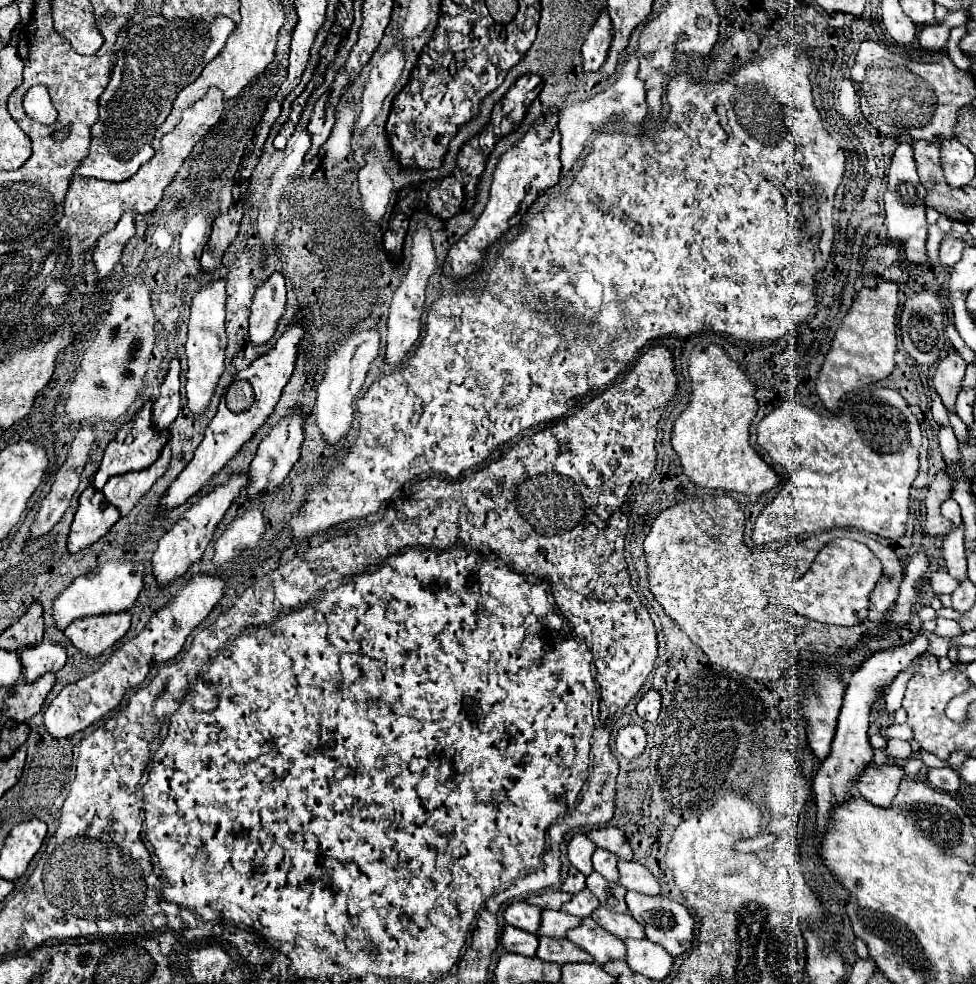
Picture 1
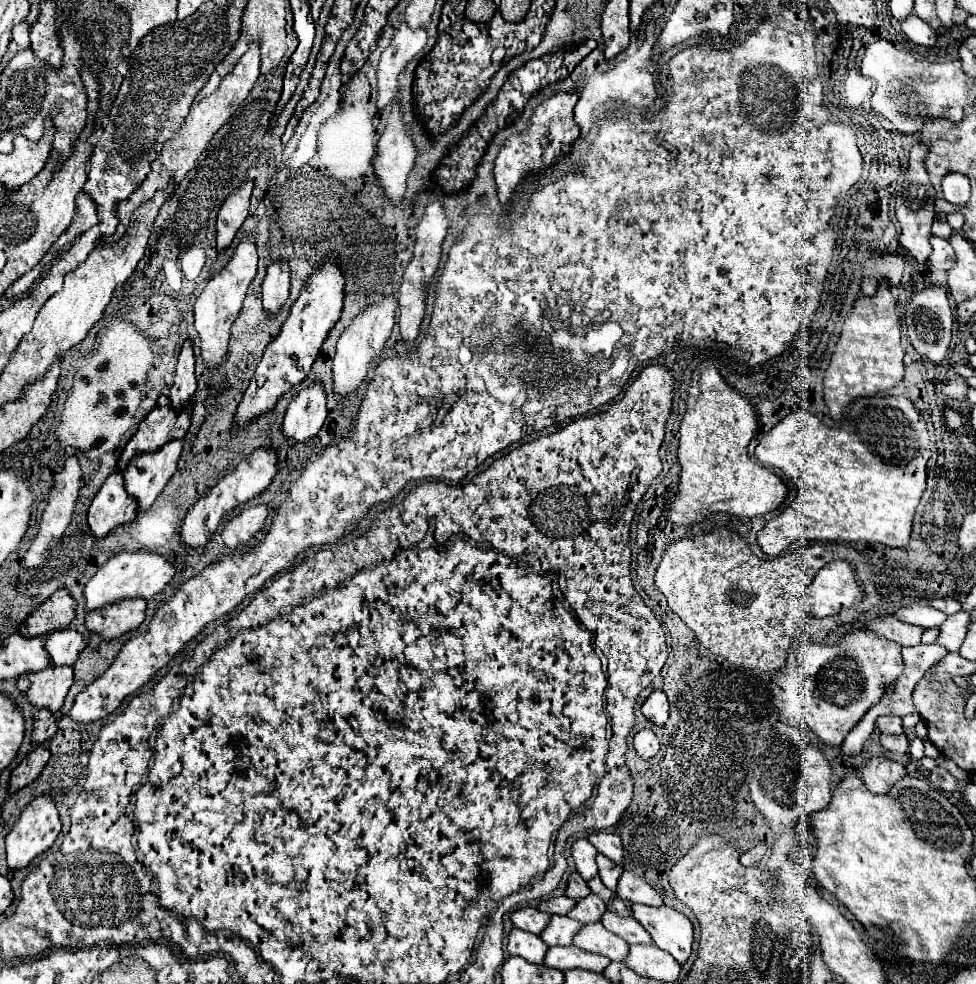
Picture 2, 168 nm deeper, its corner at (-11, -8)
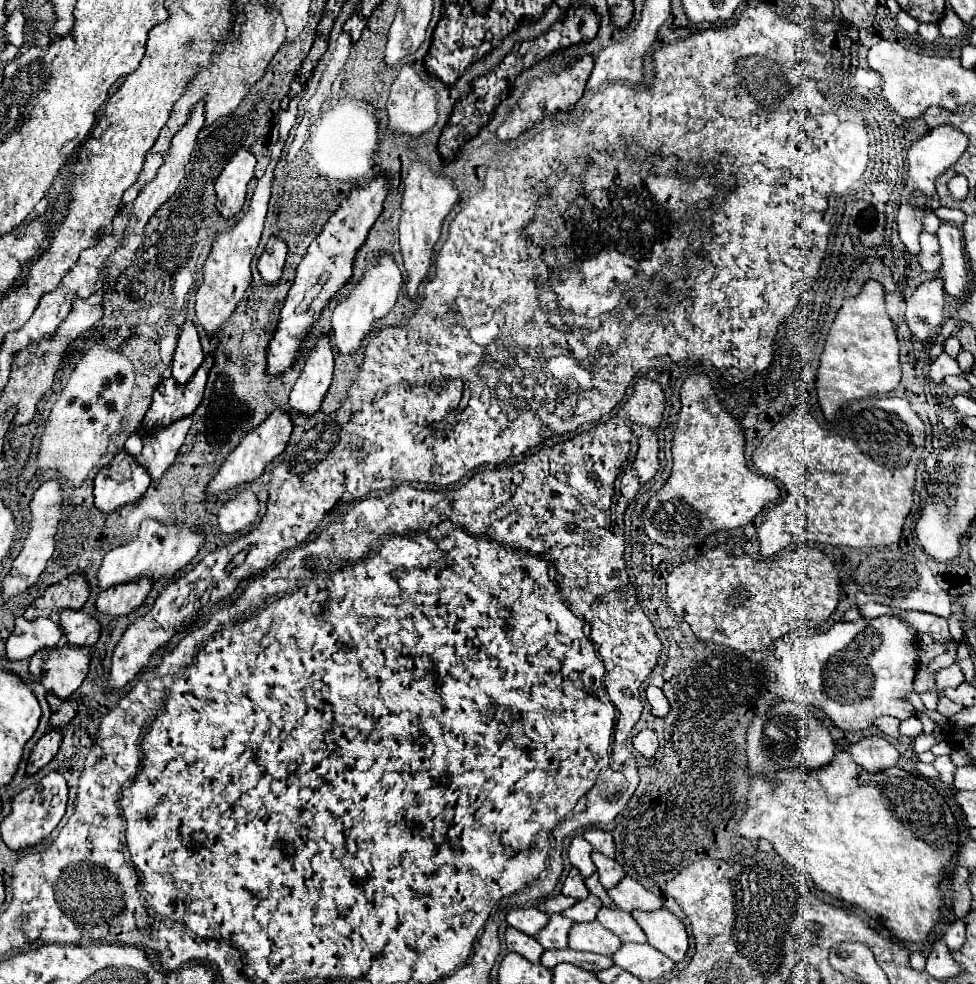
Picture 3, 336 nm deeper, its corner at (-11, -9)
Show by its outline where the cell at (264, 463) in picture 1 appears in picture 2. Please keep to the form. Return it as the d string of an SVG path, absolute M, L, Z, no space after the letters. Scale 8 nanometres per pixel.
M313 382L289 402L283 422L283 434L293 442L305 442L317 436L325 418L325 388L321 382Z

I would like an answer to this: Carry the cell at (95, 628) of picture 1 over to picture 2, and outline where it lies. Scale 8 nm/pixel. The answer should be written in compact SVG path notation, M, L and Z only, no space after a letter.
M127 598L111 606L91 610L87 614L85 624L89 630L97 632L99 636L113 640L135 630L145 620L145 608L147 608L145 600Z

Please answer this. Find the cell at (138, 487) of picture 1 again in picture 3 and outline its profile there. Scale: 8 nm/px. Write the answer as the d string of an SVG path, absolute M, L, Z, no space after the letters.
M191 417L175 421L163 429L137 429L127 439L125 451L147 469L153 481L159 481L159 477L163 477L163 473L173 465L189 427Z

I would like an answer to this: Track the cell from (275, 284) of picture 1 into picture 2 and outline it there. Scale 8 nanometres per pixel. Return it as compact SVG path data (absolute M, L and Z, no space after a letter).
M285 260L271 262L263 280L263 308L271 314L279 312L289 298L289 266Z

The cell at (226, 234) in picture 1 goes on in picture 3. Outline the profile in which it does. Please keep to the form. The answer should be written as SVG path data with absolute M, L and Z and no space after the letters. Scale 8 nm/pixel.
M239 149L223 167L219 179L215 181L217 211L223 219L231 219L241 211L247 195L247 183L253 177L253 169L255 157L245 149Z

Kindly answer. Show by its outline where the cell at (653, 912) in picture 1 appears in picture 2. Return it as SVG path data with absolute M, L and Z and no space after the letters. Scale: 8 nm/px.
M633 904L631 910L633 918L641 922L643 928L651 934L655 946L669 952L679 964L685 964L693 944L693 924L689 922L689 918L671 906L653 908Z

